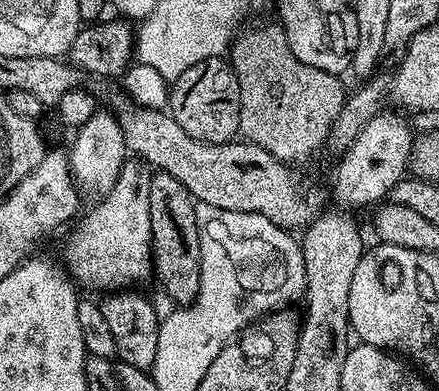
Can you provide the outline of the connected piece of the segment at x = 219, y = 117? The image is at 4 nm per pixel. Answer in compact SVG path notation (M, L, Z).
M225 57L200 60L200 64L192 64L184 76L173 79L168 90L168 113L192 136L201 142L220 144L233 142L239 137L238 125L240 124L240 84L236 80L236 72Z

